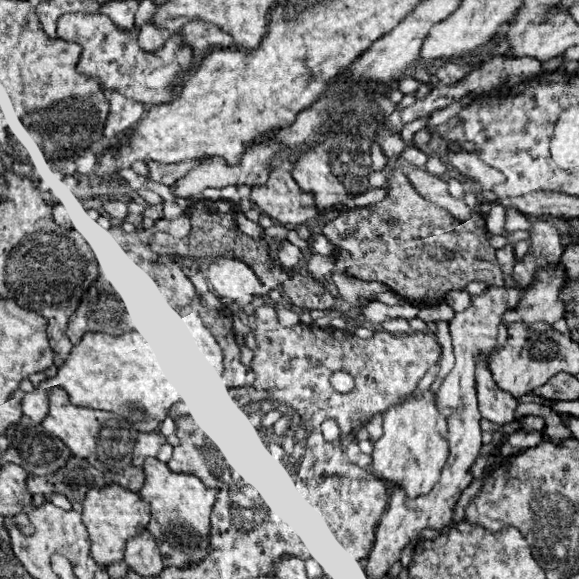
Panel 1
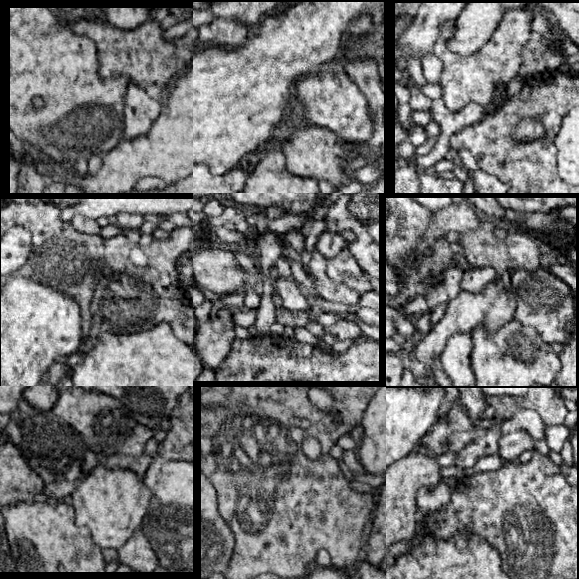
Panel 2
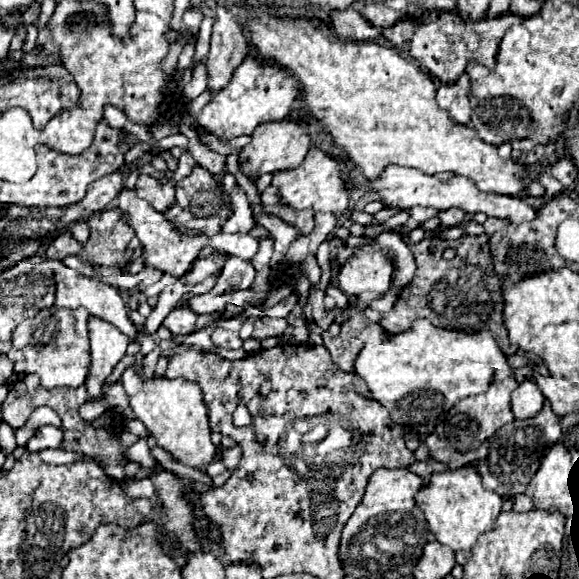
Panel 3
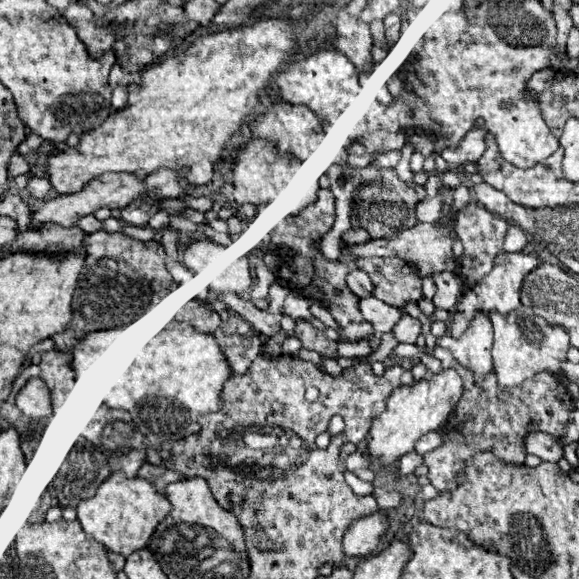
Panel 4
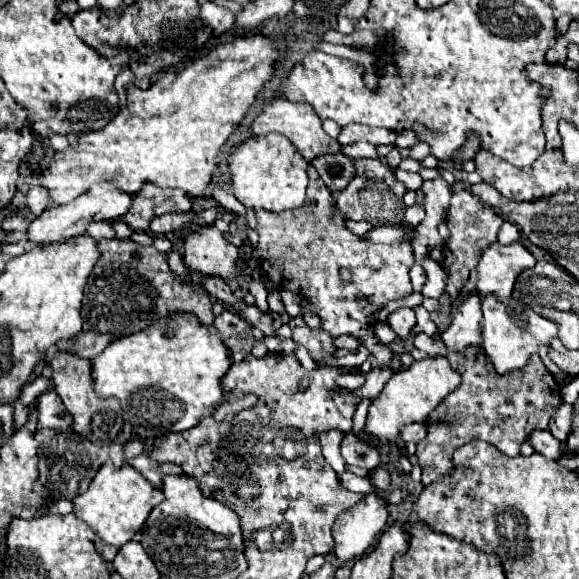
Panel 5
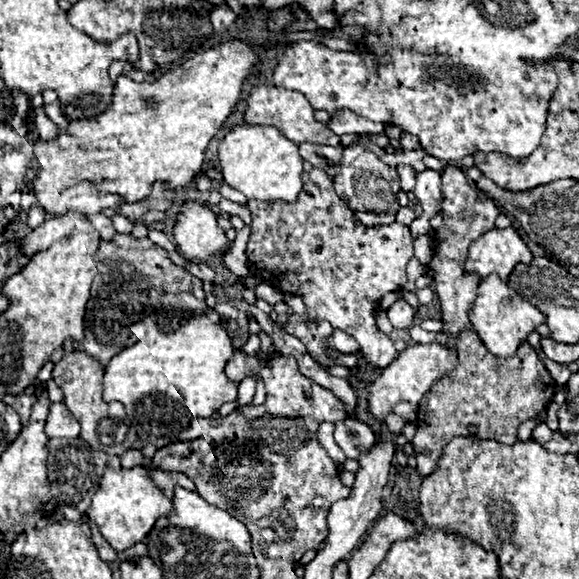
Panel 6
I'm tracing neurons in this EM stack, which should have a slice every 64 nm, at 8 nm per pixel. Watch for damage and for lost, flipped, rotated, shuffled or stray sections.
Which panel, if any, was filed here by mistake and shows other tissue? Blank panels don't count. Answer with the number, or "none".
none

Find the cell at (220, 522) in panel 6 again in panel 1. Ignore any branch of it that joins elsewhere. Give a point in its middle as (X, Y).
(181, 504)

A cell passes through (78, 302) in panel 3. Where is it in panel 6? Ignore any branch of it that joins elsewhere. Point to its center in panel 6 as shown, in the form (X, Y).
(499, 249)

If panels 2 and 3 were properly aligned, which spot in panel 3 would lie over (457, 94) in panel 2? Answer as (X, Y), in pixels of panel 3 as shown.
(139, 92)

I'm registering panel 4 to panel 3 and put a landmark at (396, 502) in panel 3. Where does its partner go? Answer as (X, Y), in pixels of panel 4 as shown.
(184, 511)

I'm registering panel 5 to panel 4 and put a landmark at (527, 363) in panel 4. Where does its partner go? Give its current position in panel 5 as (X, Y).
(519, 357)

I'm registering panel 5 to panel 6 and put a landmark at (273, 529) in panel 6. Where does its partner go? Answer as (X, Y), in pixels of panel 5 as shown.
(278, 537)

